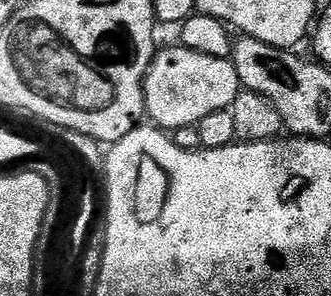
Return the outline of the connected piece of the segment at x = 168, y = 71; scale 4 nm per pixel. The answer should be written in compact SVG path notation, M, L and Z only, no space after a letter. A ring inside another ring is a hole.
M175 46L166 48L155 55L150 63L150 69L146 71L146 85L144 86L144 98L146 99L145 115L151 116L153 123L163 130L183 128L189 124L197 126L208 114L216 114L216 110L227 110L234 103L240 91L238 75L230 60L212 58L208 54L196 54L192 50Z

